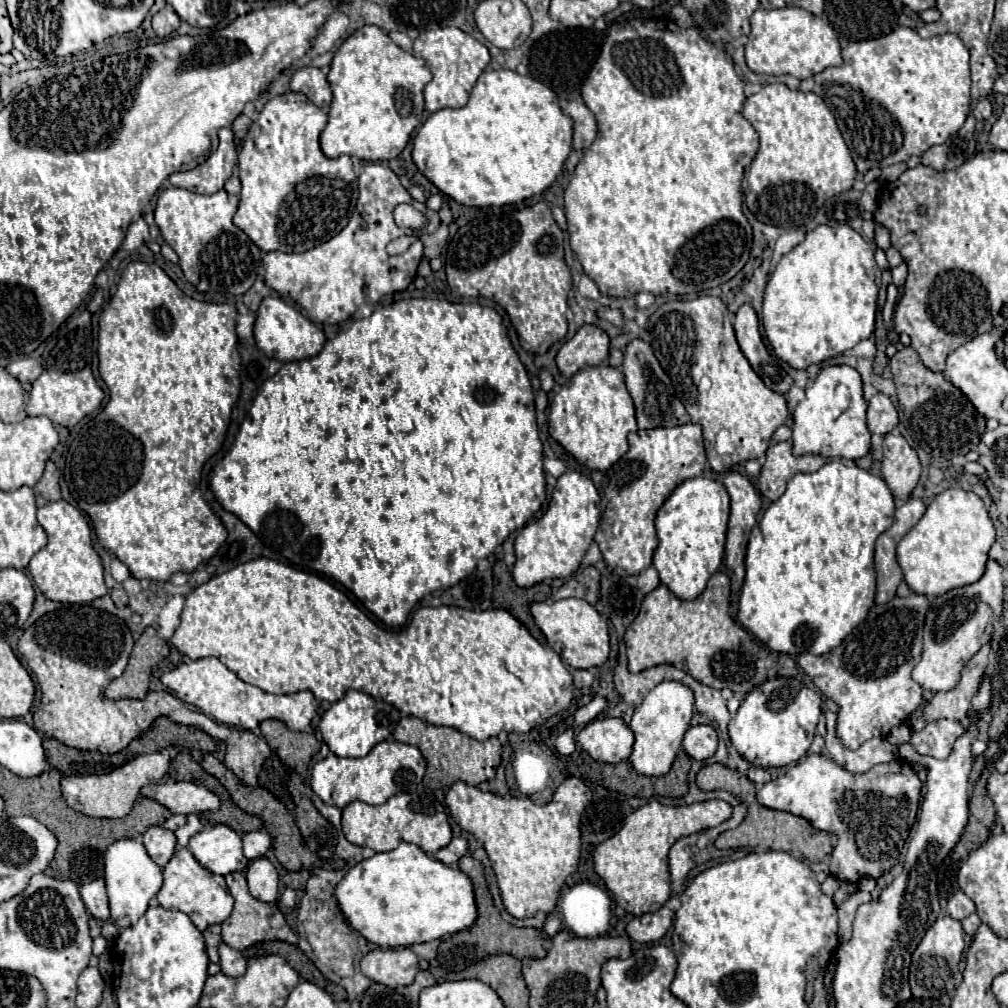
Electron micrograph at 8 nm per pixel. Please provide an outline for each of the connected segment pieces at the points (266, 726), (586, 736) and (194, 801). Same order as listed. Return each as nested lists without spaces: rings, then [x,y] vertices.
[[[264,720],[260,730],[268,746],[276,750],[280,760],[296,772],[306,772],[312,756],[320,752],[320,742],[314,734],[294,732],[280,720]]]
[[[594,718],[580,730],[578,742],[594,760],[618,764],[632,754],[634,732],[622,718]]]
[[[160,782],[142,788],[142,796],[166,806],[172,814],[196,814],[218,810],[218,796],[194,782]]]

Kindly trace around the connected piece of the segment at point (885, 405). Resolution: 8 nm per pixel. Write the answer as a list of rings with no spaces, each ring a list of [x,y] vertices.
[[[876,394],[868,404],[868,428],[872,434],[888,434],[898,426],[898,412],[886,394]]]

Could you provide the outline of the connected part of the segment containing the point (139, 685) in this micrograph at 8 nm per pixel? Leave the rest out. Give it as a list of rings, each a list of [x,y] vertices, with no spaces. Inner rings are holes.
[[[152,626],[146,628],[134,644],[130,662],[124,674],[106,686],[106,692],[104,692],[106,698],[112,698],[112,700],[144,698],[148,694],[152,666],[160,664],[168,654],[170,654],[168,644],[158,638]]]

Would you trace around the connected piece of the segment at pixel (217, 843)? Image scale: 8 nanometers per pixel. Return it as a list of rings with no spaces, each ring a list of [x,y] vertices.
[[[224,824],[206,826],[200,834],[190,838],[188,848],[204,868],[220,876],[242,872],[250,864],[242,852],[242,838]]]

